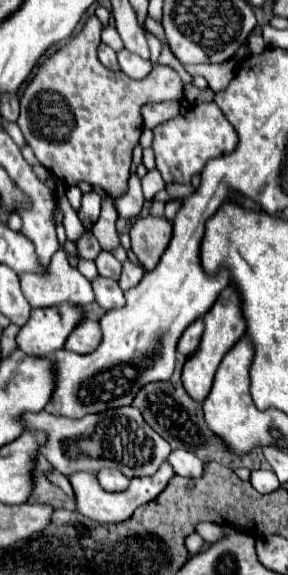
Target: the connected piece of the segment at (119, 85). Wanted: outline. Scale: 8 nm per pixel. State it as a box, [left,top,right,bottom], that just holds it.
[16,16,184,198]

